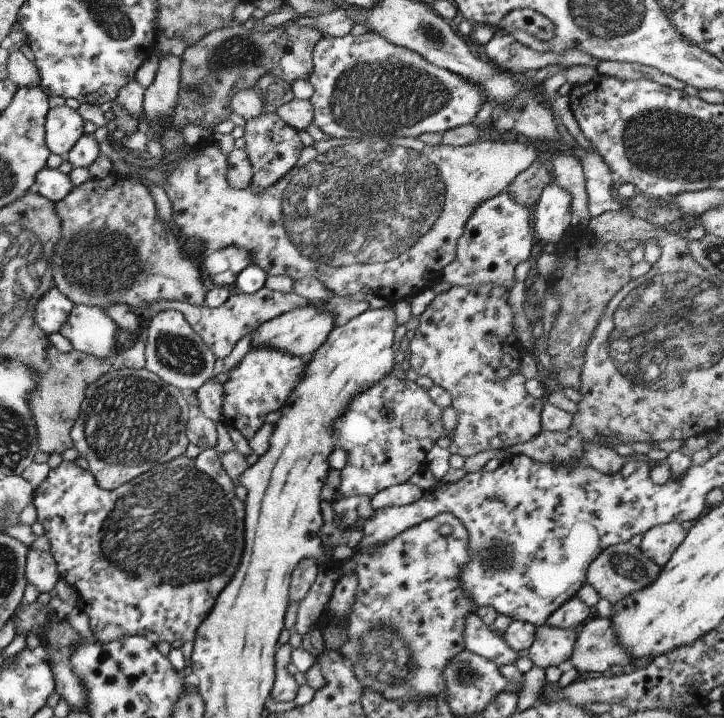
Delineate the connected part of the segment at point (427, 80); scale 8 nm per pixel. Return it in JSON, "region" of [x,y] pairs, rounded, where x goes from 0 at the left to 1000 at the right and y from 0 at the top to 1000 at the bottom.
{"region":[[[507,43],[496,50],[488,50],[483,46],[479,46],[472,52],[442,52],[432,65],[430,78],[431,97],[424,113],[427,113],[427,117],[430,117],[432,123],[432,130],[425,136],[432,155],[431,173],[454,192],[475,194],[479,191],[540,189],[573,194],[580,187],[584,187],[584,184],[613,185],[616,181],[628,178],[630,175],[646,174],[651,167],[656,164],[656,159],[662,156],[662,152],[671,136],[666,130],[666,123],[659,116],[653,117],[652,114],[641,113],[641,109],[634,107],[633,103],[623,102],[622,97],[602,93],[599,89],[590,86],[580,75],[552,64],[546,64],[544,61],[535,58],[526,49]]]}

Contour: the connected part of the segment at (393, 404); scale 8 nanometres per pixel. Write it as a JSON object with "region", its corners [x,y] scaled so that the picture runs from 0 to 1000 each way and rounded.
{"region":[[[529,525],[523,532],[515,535],[508,542],[499,545],[490,554],[483,557],[483,561],[478,565],[478,570],[472,572],[471,579],[459,591],[459,606],[461,610],[463,624],[474,624],[479,628],[479,643],[474,653],[470,655],[470,674],[463,681],[470,689],[475,692],[483,692],[490,689],[501,689],[512,694],[519,685],[533,681],[535,678],[550,675],[565,669],[565,664],[579,655],[583,655],[587,650],[587,632],[591,627],[595,627],[595,623],[601,620],[601,613],[609,609],[620,609],[620,602],[612,597],[609,593],[609,574],[610,568],[606,568],[604,564],[593,556],[590,550],[590,543],[579,539],[573,531],[564,531],[562,528],[550,529],[547,525]]]}

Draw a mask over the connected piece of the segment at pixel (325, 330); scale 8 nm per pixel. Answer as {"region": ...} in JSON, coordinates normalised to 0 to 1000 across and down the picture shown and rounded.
{"region":[[[427,423],[424,428],[405,430],[359,451],[345,465],[345,482],[370,483],[409,497],[427,499],[438,483],[443,482],[461,454],[459,437],[443,435],[432,423]]]}

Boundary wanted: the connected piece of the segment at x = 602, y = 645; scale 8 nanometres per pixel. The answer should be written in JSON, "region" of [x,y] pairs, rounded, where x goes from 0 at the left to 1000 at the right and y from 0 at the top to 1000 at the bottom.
{"region":[[[823,859],[808,866],[796,883],[790,911],[779,929],[791,929],[796,936],[830,939],[845,925],[863,928],[873,922],[870,911],[852,897],[843,864]]]}

